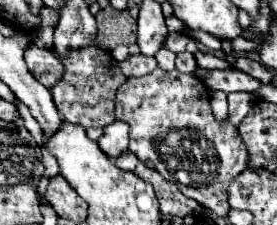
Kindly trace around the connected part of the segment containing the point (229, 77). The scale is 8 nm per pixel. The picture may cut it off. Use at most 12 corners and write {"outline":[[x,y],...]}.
{"outline":[[211,70],[205,86],[257,92],[261,82],[241,70]]}

